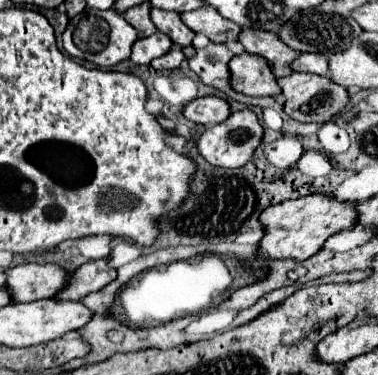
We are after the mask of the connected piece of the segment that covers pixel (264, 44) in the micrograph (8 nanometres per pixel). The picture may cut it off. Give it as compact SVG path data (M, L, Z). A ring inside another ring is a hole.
M244 29L244 31L240 31L238 41L242 43L246 53L264 57L270 63L270 69L276 77L286 77L292 73L292 71L288 71L288 63L292 63L292 59L296 59L298 55L296 55L296 51L288 51L288 47L278 43L274 33Z

